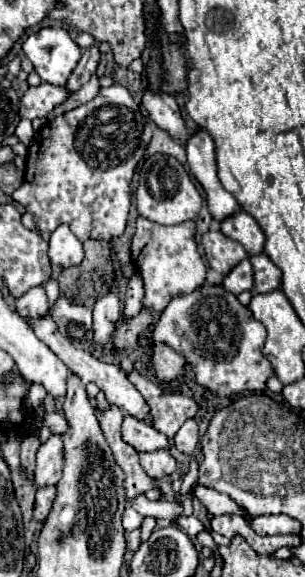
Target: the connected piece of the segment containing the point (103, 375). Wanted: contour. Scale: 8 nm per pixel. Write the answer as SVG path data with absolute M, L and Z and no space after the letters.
M50 278L44 285L44 288L48 297L49 312L47 312L43 318L25 318L25 320L29 322L29 326L33 328L33 332L37 334L37 338L43 340L43 342L67 364L67 368L69 368L73 374L77 374L77 376L81 378L83 384L95 382L95 384L105 392L105 398L107 398L109 404L119 406L125 414L131 414L131 416L135 416L135 418L139 418L139 420L147 420L147 418L149 418L149 406L147 406L147 402L143 400L143 396L141 396L141 394L137 392L137 388L129 382L129 378L125 376L125 372L123 372L119 366L115 366L115 364L105 364L105 362L97 360L95 356L91 356L91 352L73 348L73 344L69 342L69 338L63 338L63 336L59 334L59 330L57 330L57 326L55 326L55 320L53 320L53 316L51 316L53 304L55 304L55 300L57 300L60 295L57 280Z

